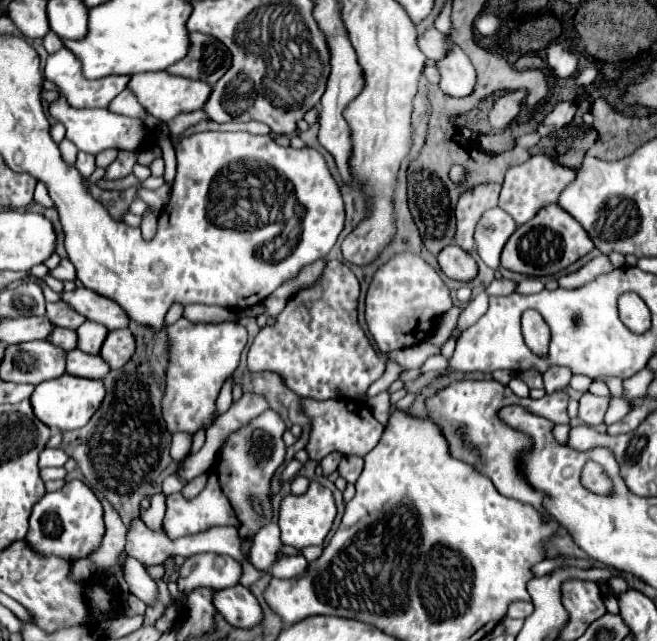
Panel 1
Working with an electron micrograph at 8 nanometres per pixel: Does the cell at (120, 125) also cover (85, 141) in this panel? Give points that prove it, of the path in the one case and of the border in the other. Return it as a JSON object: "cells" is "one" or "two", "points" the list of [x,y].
{"cells":"one","points":[[86,138]]}

